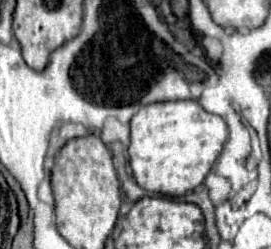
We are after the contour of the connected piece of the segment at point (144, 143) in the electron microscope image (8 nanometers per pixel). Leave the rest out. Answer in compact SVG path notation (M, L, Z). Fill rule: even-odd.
M195 100L147 104L131 118L129 156L133 178L147 192L185 196L205 180L227 138L229 130L223 118L205 112Z

